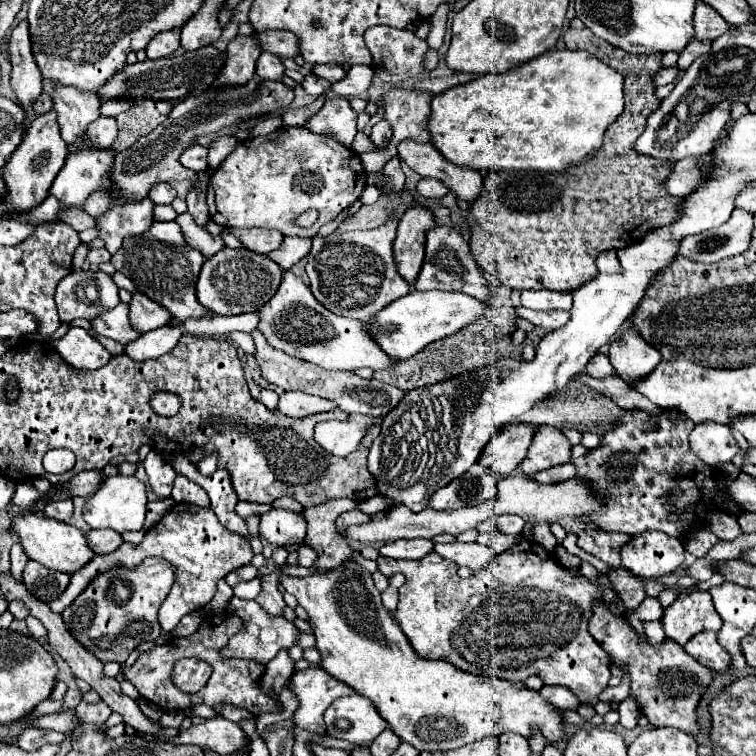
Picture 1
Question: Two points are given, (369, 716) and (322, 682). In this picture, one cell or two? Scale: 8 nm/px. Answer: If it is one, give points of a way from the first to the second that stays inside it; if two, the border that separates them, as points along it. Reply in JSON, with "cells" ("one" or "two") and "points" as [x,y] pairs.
{"cells":"two","points":[[326,734],[324,714],[325,711],[331,706],[331,703],[333,703],[333,701],[335,701],[335,699],[338,699],[339,697],[357,694]]}

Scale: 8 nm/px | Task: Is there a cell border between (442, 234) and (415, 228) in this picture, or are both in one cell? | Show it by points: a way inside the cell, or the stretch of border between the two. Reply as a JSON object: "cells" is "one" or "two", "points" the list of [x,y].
{"cells":"two","points":[[413,287],[414,284],[417,282],[417,277],[419,277],[419,273],[421,272],[423,266],[427,231],[436,224]]}

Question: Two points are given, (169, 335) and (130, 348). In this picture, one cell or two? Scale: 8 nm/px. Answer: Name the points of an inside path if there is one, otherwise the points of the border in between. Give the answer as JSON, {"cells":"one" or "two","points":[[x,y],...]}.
{"cells":"one","points":[[152,348]]}

